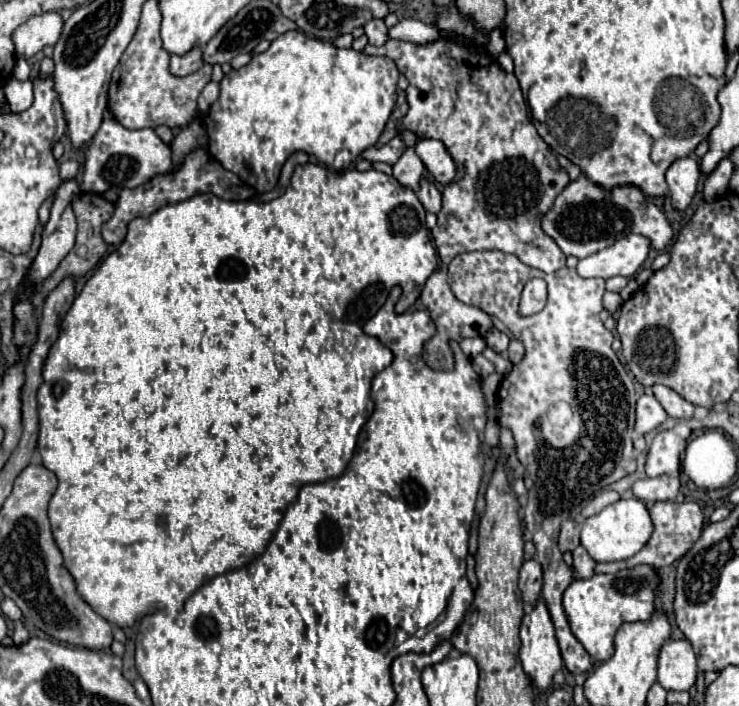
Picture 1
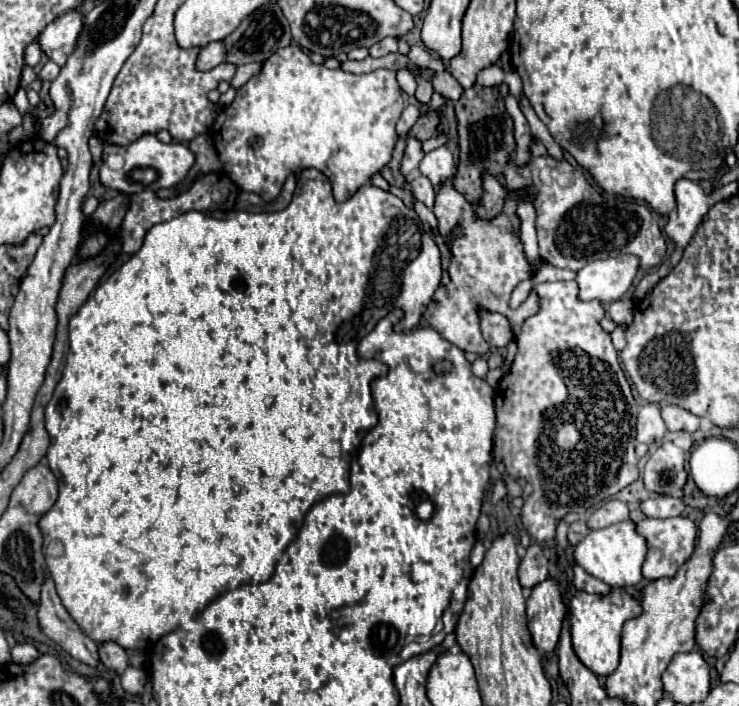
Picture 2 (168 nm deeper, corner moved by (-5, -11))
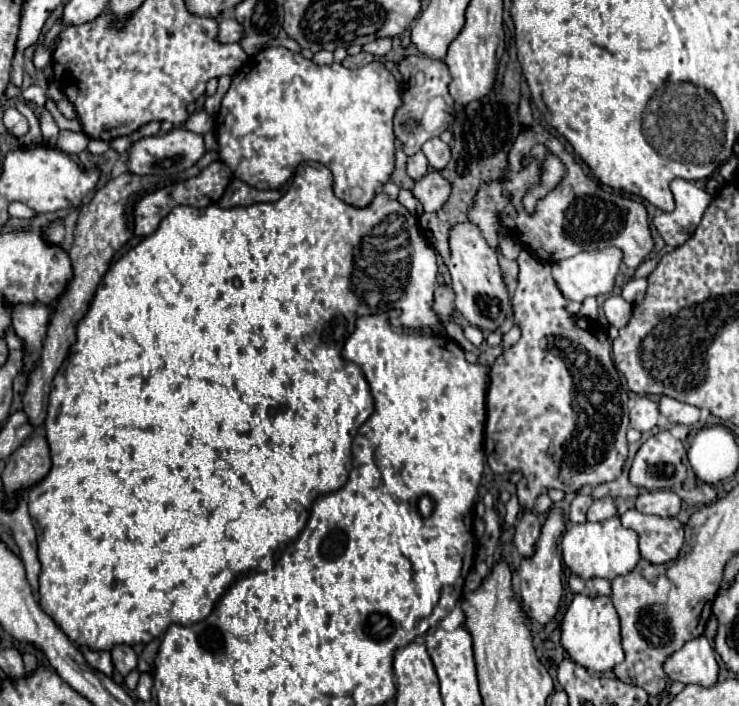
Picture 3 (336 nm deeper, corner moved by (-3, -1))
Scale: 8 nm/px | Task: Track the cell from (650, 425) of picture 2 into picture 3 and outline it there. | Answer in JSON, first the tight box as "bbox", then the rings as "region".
{"bbox":[630,395,660,433],"region":[[[642,395],[642,397],[636,399],[634,407],[630,409],[630,427],[646,433],[646,431],[650,431],[650,429],[656,427],[658,417],[660,417],[658,403],[654,399]]]}

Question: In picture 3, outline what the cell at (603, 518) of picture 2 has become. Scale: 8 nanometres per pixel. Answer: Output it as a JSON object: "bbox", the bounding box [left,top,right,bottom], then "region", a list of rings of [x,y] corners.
{"bbox":[588,497,618,521],"region":[[[602,497],[602,499],[596,499],[590,509],[588,509],[588,521],[604,521],[604,519],[610,519],[618,513],[618,507],[616,507],[616,501],[612,497]]]}

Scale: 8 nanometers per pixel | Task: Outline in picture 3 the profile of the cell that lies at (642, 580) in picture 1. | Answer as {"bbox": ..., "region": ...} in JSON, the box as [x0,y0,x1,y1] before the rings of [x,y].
{"bbox":[560,593,624,671],"region":[[[582,593],[574,595],[570,607],[564,613],[560,629],[560,643],[568,655],[588,671],[608,671],[624,661],[624,651],[620,645],[620,621],[610,597],[588,597]]]}

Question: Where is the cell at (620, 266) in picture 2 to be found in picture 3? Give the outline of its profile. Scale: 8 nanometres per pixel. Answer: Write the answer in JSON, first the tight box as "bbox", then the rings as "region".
{"bbox":[552,247,624,301],"region":[[[616,247],[582,251],[574,257],[552,263],[552,277],[554,277],[554,281],[558,283],[558,289],[562,291],[562,295],[568,301],[584,301],[586,297],[608,295],[614,289],[616,275],[620,271],[622,259],[624,259],[624,253],[620,253],[620,249],[616,249]]]}

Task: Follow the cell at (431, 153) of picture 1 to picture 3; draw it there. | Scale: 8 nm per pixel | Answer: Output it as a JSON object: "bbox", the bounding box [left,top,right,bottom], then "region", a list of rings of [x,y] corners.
{"bbox":[422,137,450,171],"region":[[[438,137],[428,139],[428,141],[422,145],[422,153],[426,155],[430,167],[436,169],[436,171],[444,169],[444,165],[450,161],[450,147],[448,147],[444,141],[440,141]]]}

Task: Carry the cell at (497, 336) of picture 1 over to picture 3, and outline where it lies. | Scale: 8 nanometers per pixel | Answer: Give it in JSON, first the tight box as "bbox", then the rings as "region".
{"bbox":[450,221,510,331],"region":[[[466,221],[450,231],[450,275],[452,275],[452,289],[456,293],[456,309],[462,313],[470,325],[482,331],[496,331],[506,321],[510,311],[510,299],[506,293],[506,283],[502,271],[498,267],[498,259],[494,249],[484,241],[478,229]]]}

